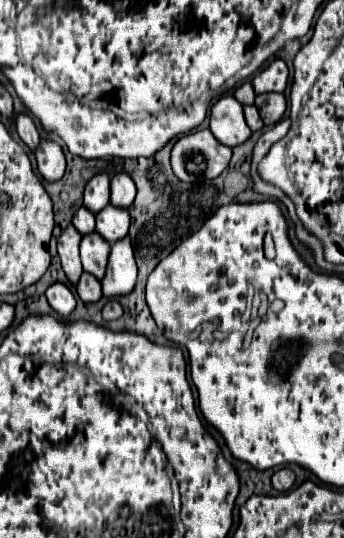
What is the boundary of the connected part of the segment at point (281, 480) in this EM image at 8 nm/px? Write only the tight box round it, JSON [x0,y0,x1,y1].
[272,468,294,492]

